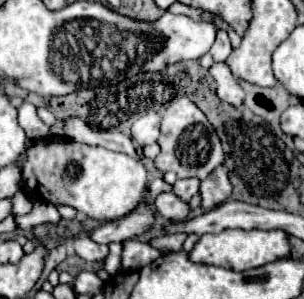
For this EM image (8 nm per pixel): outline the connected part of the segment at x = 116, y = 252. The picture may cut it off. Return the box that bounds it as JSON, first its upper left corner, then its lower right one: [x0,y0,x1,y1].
[102,242,122,274]

